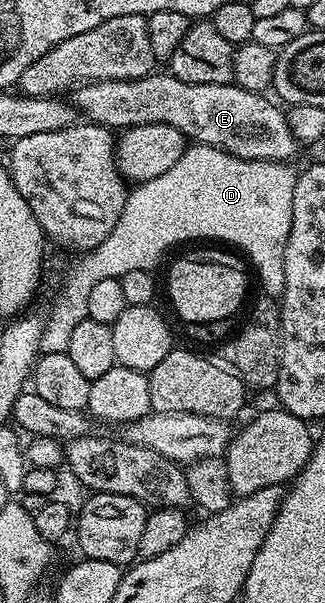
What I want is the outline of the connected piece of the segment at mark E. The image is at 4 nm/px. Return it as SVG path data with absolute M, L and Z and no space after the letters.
M151 74L140 78L139 80L92 80L88 84L80 84L72 92L72 103L79 113L82 112L87 121L92 124L101 124L102 127L111 130L125 130L135 128L136 126L144 126L145 124L163 124L164 126L176 126L176 130L183 132L191 141L199 144L207 144L213 148L224 150L233 156L239 156L245 160L280 160L283 162L293 161L293 156L300 151L298 140L292 134L292 130L286 121L286 112L273 99L265 100L267 97L261 92L253 92L252 90L244 90L239 84L233 82L228 84L193 84L192 82L180 82L180 78L169 74Z

